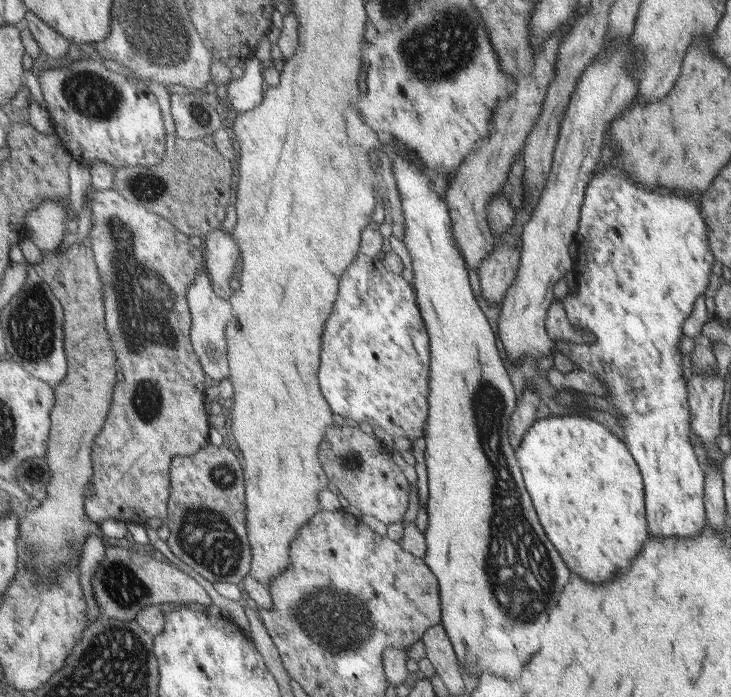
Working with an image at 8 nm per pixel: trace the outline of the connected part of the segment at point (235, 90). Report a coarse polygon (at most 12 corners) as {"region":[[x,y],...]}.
{"region":[[245,59],[245,68],[227,81],[235,111],[257,108],[262,99],[262,64]]}

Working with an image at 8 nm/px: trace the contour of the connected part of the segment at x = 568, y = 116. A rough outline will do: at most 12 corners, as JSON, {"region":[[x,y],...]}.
{"region":[[629,44],[590,60],[563,112],[497,319],[511,364],[557,354],[551,286],[571,270],[589,174],[635,98]]}

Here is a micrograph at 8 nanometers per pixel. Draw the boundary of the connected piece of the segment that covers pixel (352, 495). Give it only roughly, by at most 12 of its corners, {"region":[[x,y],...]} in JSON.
{"region":[[331,425],[318,448],[327,480],[388,525],[407,510],[407,480],[358,426]]}

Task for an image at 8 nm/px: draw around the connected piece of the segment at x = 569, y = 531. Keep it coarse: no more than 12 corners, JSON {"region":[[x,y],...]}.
{"region":[[579,414],[515,450],[563,564],[615,580],[647,540],[640,470]]}

